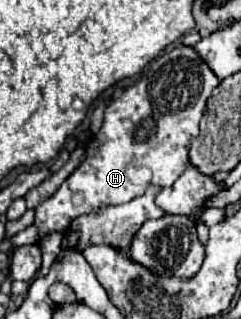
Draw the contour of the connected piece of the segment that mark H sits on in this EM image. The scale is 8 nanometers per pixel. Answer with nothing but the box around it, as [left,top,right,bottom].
[33,47,219,239]

